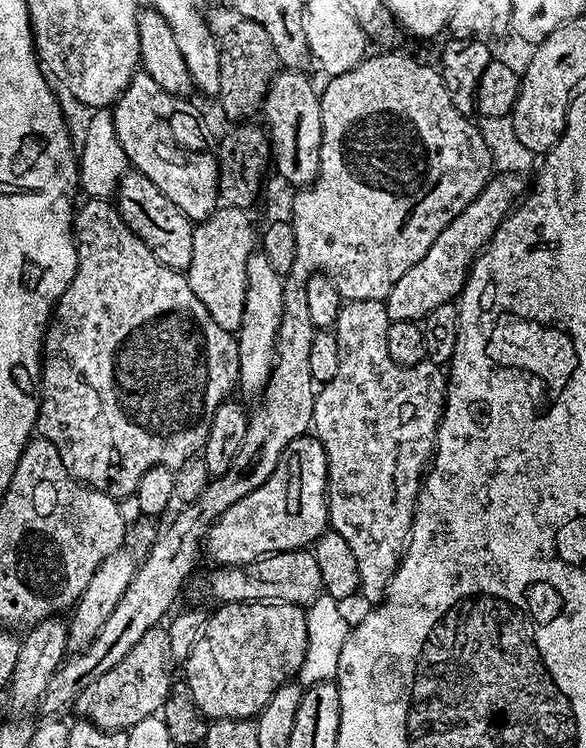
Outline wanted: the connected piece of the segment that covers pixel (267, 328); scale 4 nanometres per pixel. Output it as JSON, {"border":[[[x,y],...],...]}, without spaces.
{"border":[[[256,250],[246,262],[246,282],[248,289],[244,299],[244,313],[236,336],[240,363],[238,388],[239,391],[259,394],[270,378],[272,365],[276,363],[276,335],[284,313],[284,280],[274,270],[274,266],[266,262],[264,251]]]}

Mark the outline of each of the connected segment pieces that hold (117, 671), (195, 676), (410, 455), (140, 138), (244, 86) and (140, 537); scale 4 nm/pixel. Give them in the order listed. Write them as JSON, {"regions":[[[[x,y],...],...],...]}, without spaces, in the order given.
{"regions":[[[[157,626],[146,630],[142,639],[135,644],[134,650],[118,662],[118,666],[110,666],[102,678],[94,678],[82,694],[74,702],[76,716],[89,720],[94,726],[102,730],[118,730],[119,732],[133,728],[142,718],[157,715],[163,709],[168,691],[172,689],[174,676],[168,673],[170,665],[170,642],[167,631]]],[[[249,602],[247,604],[225,603],[215,613],[209,615],[208,625],[202,634],[202,638],[198,638],[198,642],[194,646],[194,650],[188,655],[188,659],[183,661],[182,672],[183,679],[187,680],[190,686],[190,694],[194,694],[194,702],[198,702],[198,708],[202,710],[202,714],[207,716],[209,721],[214,720],[252,720],[259,716],[260,711],[266,706],[266,702],[270,702],[270,698],[281,688],[283,684],[289,683],[299,673],[302,662],[306,658],[306,642],[308,635],[306,634],[306,612],[299,604],[281,604],[279,602]]],[[[350,300],[341,303],[334,329],[338,342],[338,374],[334,374],[334,378],[330,378],[330,382],[316,392],[316,401],[312,411],[314,435],[322,442],[328,463],[328,523],[332,530],[342,534],[342,538],[350,542],[350,550],[354,550],[354,559],[358,561],[360,592],[366,599],[372,600],[368,602],[383,600],[388,584],[392,581],[392,575],[396,573],[396,567],[400,565],[400,560],[404,557],[408,536],[412,533],[412,519],[416,513],[416,500],[420,496],[420,485],[426,475],[432,453],[436,450],[436,431],[444,413],[444,399],[448,397],[448,378],[441,365],[431,364],[426,358],[421,364],[402,366],[394,362],[394,358],[390,358],[390,350],[386,350],[386,330],[389,323],[388,311],[383,300]]],[[[140,70],[132,77],[111,111],[118,142],[125,151],[129,165],[150,178],[150,182],[154,182],[154,186],[158,186],[158,190],[162,190],[162,194],[166,194],[166,198],[170,198],[170,202],[174,202],[174,206],[178,206],[178,210],[182,210],[182,214],[186,214],[189,220],[199,222],[212,215],[218,207],[218,162],[213,141],[212,144],[208,141],[208,136],[200,125],[200,112],[190,101],[191,99],[175,96],[160,88],[158,82],[150,78],[150,74]]],[[[237,19],[236,25],[225,36],[219,37],[220,45],[220,95],[218,103],[232,122],[244,122],[261,111],[264,96],[268,92],[270,82],[282,65],[278,58],[278,50],[274,50],[274,42],[270,42],[270,34],[258,26],[258,22]]],[[[140,518],[133,528],[131,525],[126,532],[126,543],[114,554],[110,554],[110,558],[106,558],[106,562],[102,562],[102,566],[98,566],[98,570],[94,572],[94,578],[90,578],[90,586],[86,586],[86,590],[70,612],[72,620],[70,619],[68,624],[69,649],[83,650],[88,647],[90,642],[94,642],[98,630],[102,630],[102,626],[106,626],[106,618],[110,618],[110,614],[114,614],[114,606],[118,606],[118,602],[122,602],[122,594],[126,594],[126,586],[130,586],[134,574],[140,569],[140,564],[148,555],[149,548],[156,541],[158,528],[152,524],[155,523],[151,519]]]]}

